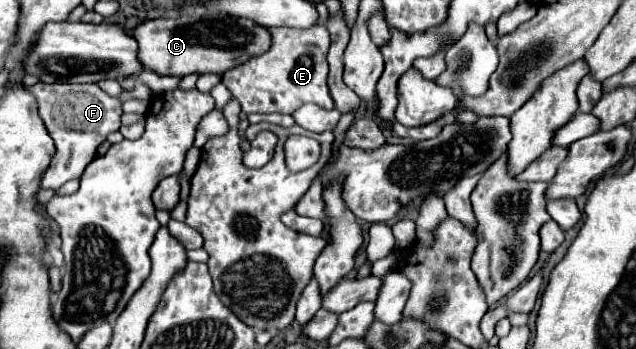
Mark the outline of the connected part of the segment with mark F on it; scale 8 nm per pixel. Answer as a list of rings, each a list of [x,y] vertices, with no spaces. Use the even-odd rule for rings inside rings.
[[[36,83],[30,87],[38,99],[38,113],[56,143],[56,157],[44,173],[42,189],[60,189],[66,181],[84,173],[86,165],[96,157],[96,149],[106,141],[108,133],[120,129],[122,103],[106,95],[98,85],[74,85],[74,83]]]

